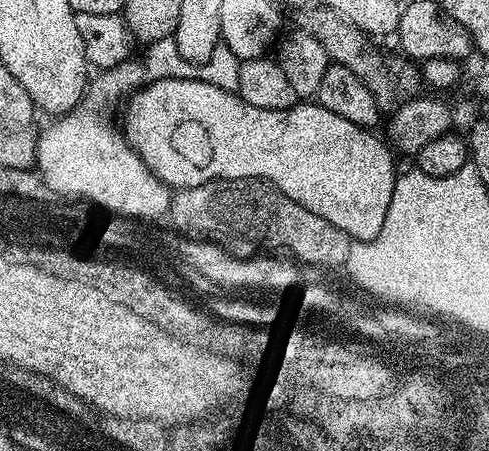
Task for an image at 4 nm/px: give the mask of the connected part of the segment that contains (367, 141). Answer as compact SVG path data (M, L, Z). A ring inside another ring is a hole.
M164 77L161 81L151 81L144 89L138 89L136 93L132 94L128 98L127 104L129 106L125 109L123 136L143 159L145 166L170 190L180 191L199 187L206 185L209 181L234 181L235 179L267 181L279 191L283 191L283 195L287 195L287 199L295 199L300 205L307 207L307 211L315 211L315 215L327 219L327 223L335 223L335 227L343 230L353 241L375 239L375 235L379 235L379 231L383 227L383 219L387 219L389 197L393 193L395 180L395 172L393 173L394 154L391 152L390 146L384 140L381 142L376 137L376 132L360 129L355 123L347 123L347 119L343 119L343 115L335 115L335 111L327 111L327 107L316 103L296 103L289 109L264 110L263 107L253 107L250 103L245 102L237 93L228 93L227 90L215 87L204 79L191 77Z

